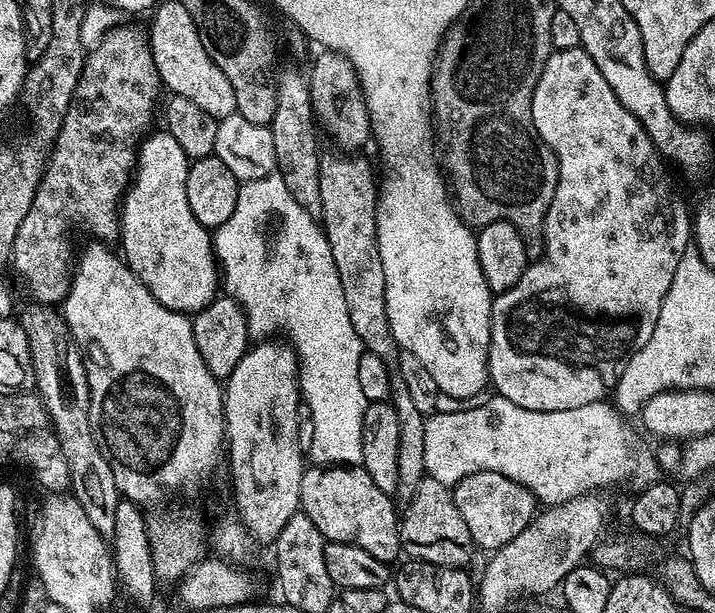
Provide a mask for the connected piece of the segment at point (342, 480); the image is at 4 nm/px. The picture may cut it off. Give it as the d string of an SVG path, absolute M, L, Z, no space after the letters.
M330 464L327 466L308 466L304 469L300 511L308 515L310 522L314 522L314 526L318 526L325 541L353 544L366 550L366 554L374 554L374 558L378 558L378 562L386 565L391 565L392 560L399 561L402 556L400 516L398 508L392 505L392 500L393 497L389 493L378 490L378 486L374 486L374 478L370 478L370 474L366 474L363 466Z

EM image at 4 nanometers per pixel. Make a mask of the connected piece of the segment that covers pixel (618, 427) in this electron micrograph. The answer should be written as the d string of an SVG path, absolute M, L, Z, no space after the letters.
M494 394L478 406L446 412L438 410L425 419L424 471L435 481L451 488L470 474L502 474L520 485L526 485L535 493L537 501L546 506L555 506L570 498L589 495L624 480L630 492L637 492L659 483L663 479L662 468L657 454L646 440L648 438L641 433L636 434L626 423L628 422L619 409L606 400L590 402L577 409L534 411L526 410L508 398Z

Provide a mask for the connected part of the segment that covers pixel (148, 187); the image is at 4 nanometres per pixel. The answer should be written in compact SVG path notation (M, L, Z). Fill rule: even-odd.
M167 130L159 131L145 136L136 153L132 183L124 193L120 209L118 244L124 247L124 263L142 281L146 290L150 290L150 294L154 294L154 298L162 302L162 306L175 312L195 314L218 295L218 265L216 252L212 248L213 233L204 228L198 218L194 218L190 202L186 202L186 174L190 163L188 156L182 146L178 146L174 138L170 138Z

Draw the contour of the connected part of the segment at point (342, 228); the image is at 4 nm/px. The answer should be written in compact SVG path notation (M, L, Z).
M340 150L321 151L320 153L320 169L318 170L318 191L322 193L322 214L318 218L322 225L326 238L330 242L330 254L334 254L334 266L338 266L338 279L342 281L342 294L346 297L346 311L350 313L350 323L354 325L354 330L358 334L358 338L364 343L367 351L378 354L378 358L382 358L389 366L395 365L398 355L398 345L394 334L390 330L390 318L386 314L386 274L382 270L382 254L378 254L378 234L376 233L376 198L378 195L378 176L372 173L372 164L364 157L364 154L345 154Z

